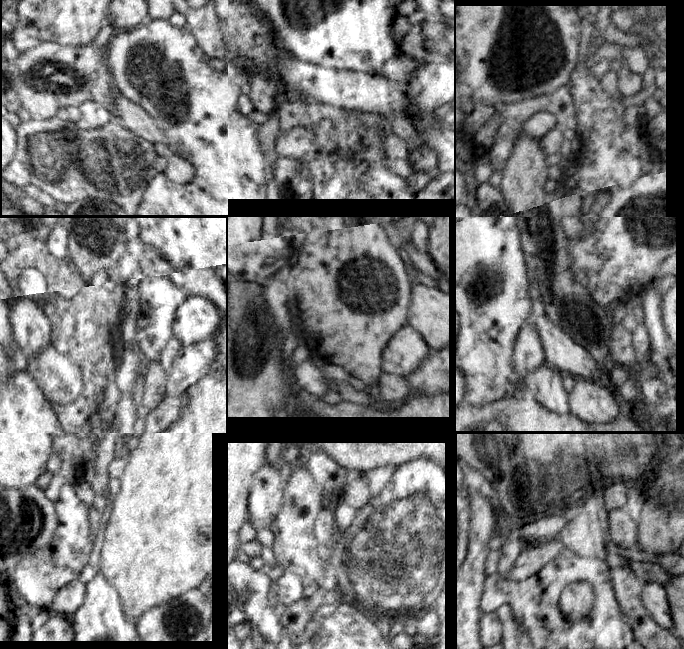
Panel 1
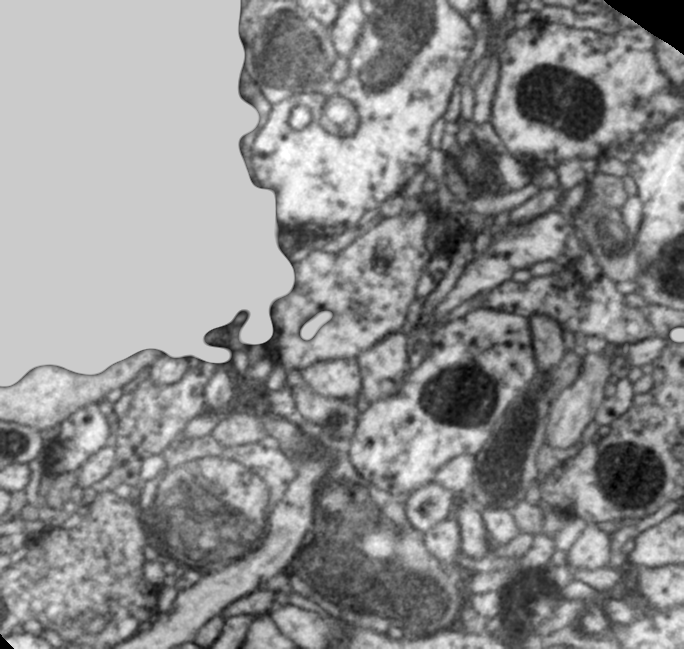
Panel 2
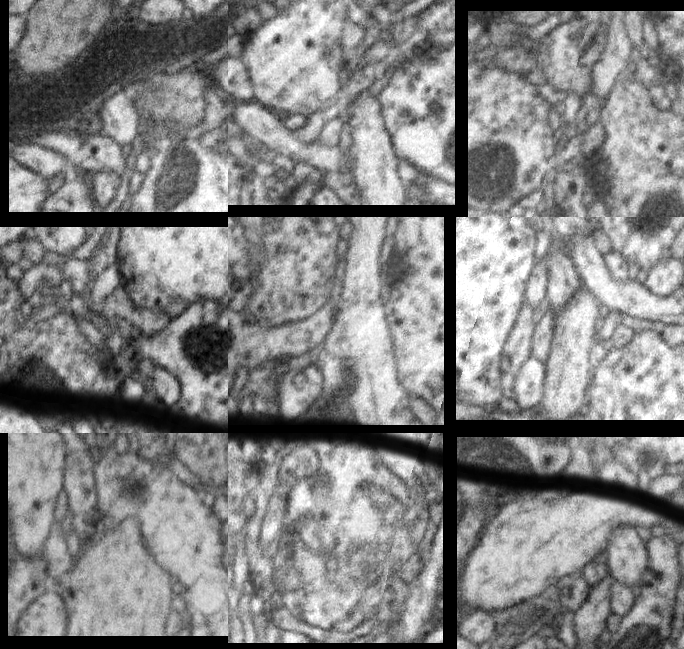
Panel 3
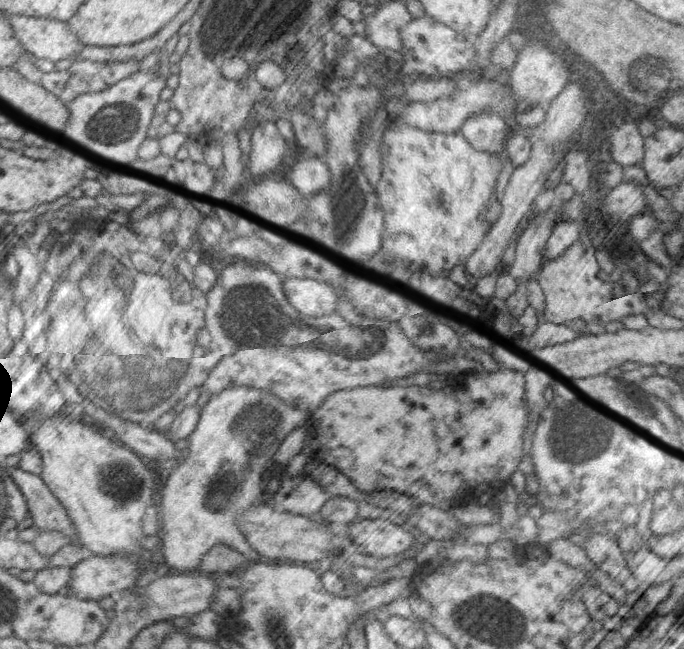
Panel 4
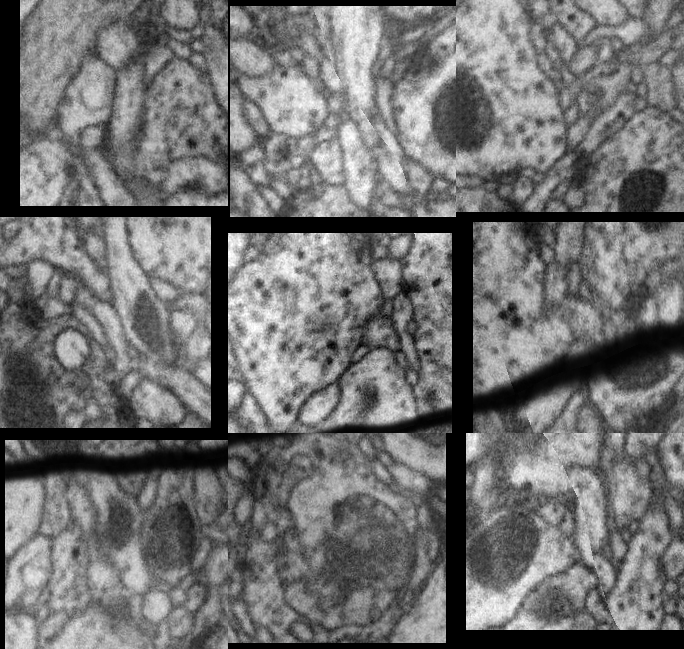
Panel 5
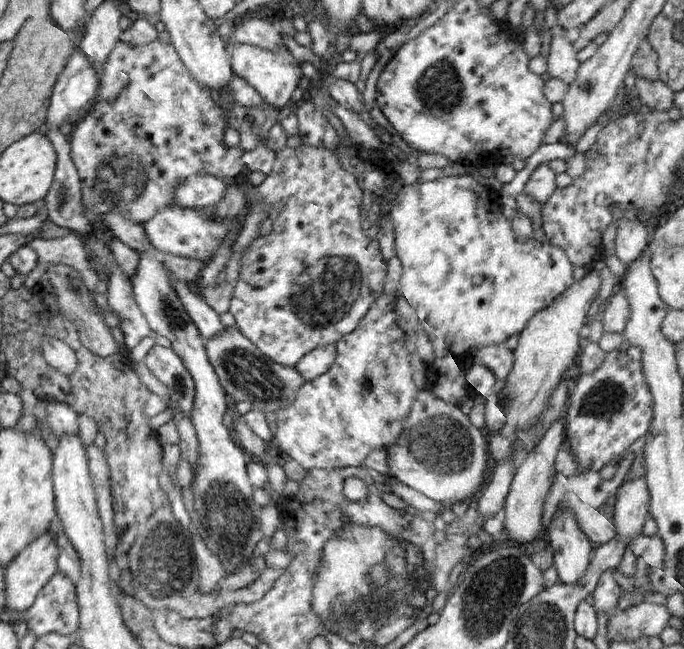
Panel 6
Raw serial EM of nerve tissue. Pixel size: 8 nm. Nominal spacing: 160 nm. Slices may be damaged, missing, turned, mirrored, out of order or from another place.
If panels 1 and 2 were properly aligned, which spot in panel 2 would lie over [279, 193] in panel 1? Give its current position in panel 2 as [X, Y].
[396, 207]

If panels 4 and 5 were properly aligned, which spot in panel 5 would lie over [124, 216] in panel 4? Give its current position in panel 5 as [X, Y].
[237, 528]

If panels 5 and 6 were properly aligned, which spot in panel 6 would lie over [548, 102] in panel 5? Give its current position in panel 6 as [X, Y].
[539, 92]

